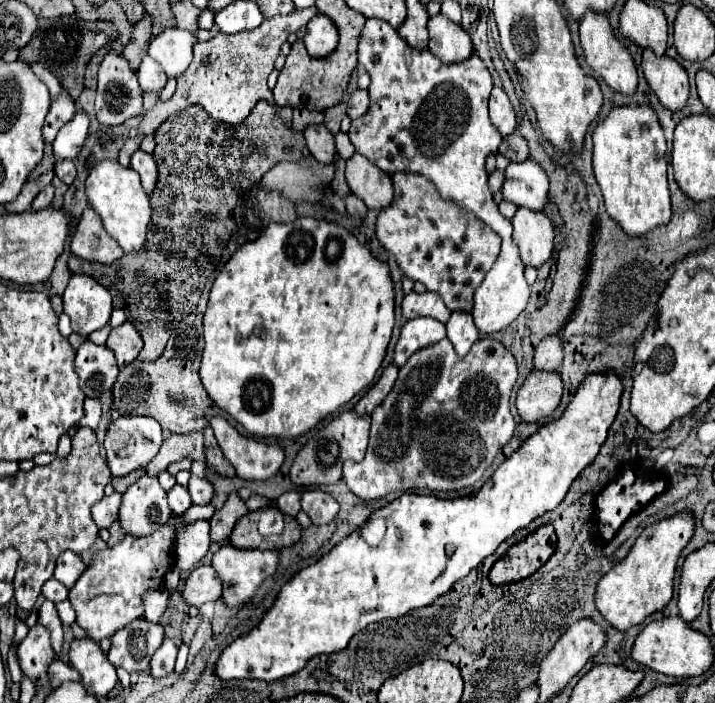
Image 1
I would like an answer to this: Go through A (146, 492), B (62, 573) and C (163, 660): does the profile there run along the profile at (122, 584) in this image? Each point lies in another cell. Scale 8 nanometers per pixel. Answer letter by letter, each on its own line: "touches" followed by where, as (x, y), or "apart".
A: touches (150, 533)
B: touches (78, 578)
C: apart

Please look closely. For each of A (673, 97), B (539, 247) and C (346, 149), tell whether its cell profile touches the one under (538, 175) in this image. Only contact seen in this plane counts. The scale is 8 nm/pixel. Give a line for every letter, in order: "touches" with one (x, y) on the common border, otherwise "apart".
A: apart
B: touches (530, 209)
C: apart

